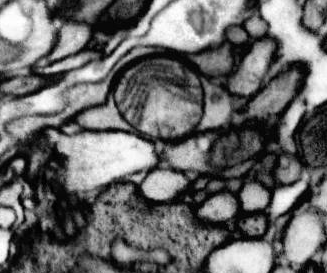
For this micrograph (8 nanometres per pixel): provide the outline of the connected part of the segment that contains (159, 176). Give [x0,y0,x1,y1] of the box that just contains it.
[137,169,189,203]

